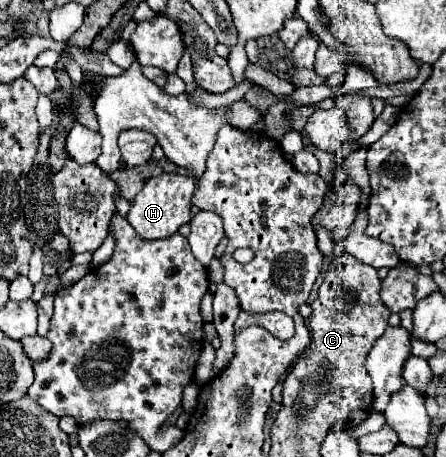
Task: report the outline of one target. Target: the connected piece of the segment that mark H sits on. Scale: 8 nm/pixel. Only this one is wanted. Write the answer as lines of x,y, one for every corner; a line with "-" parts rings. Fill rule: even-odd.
162,173
158,177
150,177
142,191
132,201
128,221
136,229
142,239
166,239
178,231
180,225
190,223
190,207
196,191
196,183
192,177
182,177
176,173

